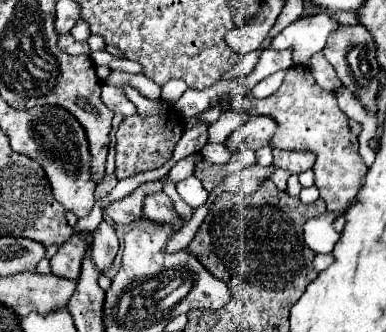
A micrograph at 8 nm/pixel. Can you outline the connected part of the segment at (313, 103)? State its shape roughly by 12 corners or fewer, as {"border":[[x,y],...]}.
{"border":[[291,66],[277,94],[231,110],[277,122],[271,148],[317,154],[315,186],[341,212],[367,166],[335,92]]}

